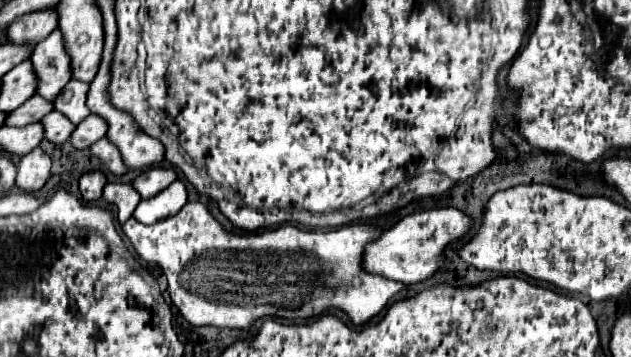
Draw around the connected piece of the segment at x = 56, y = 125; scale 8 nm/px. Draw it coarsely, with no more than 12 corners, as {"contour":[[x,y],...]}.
{"contour":[[58,111],[42,119],[46,139],[68,141],[76,125]]}

